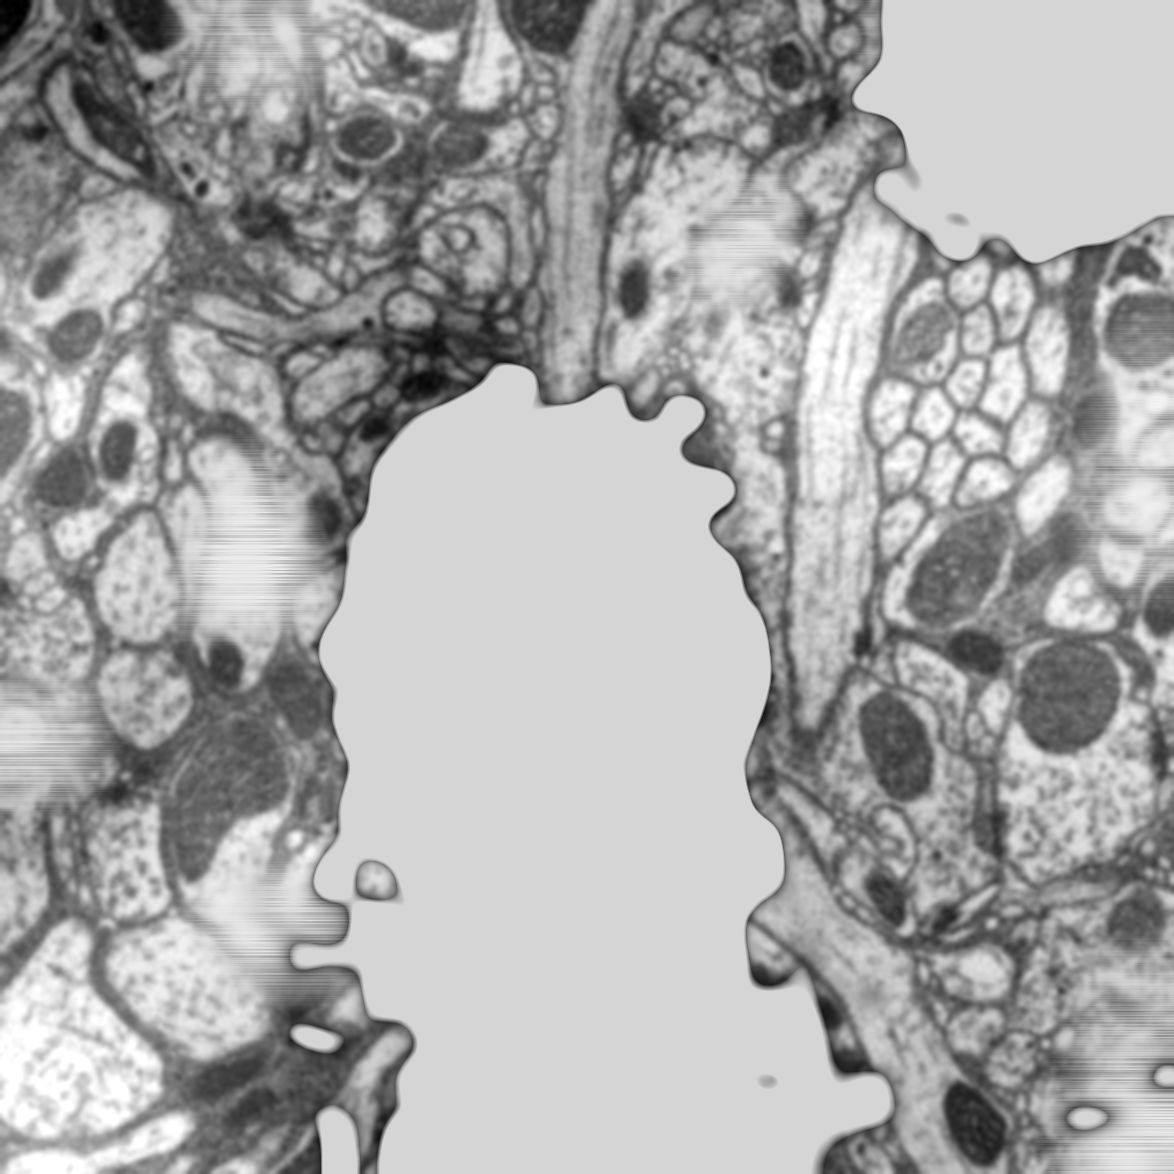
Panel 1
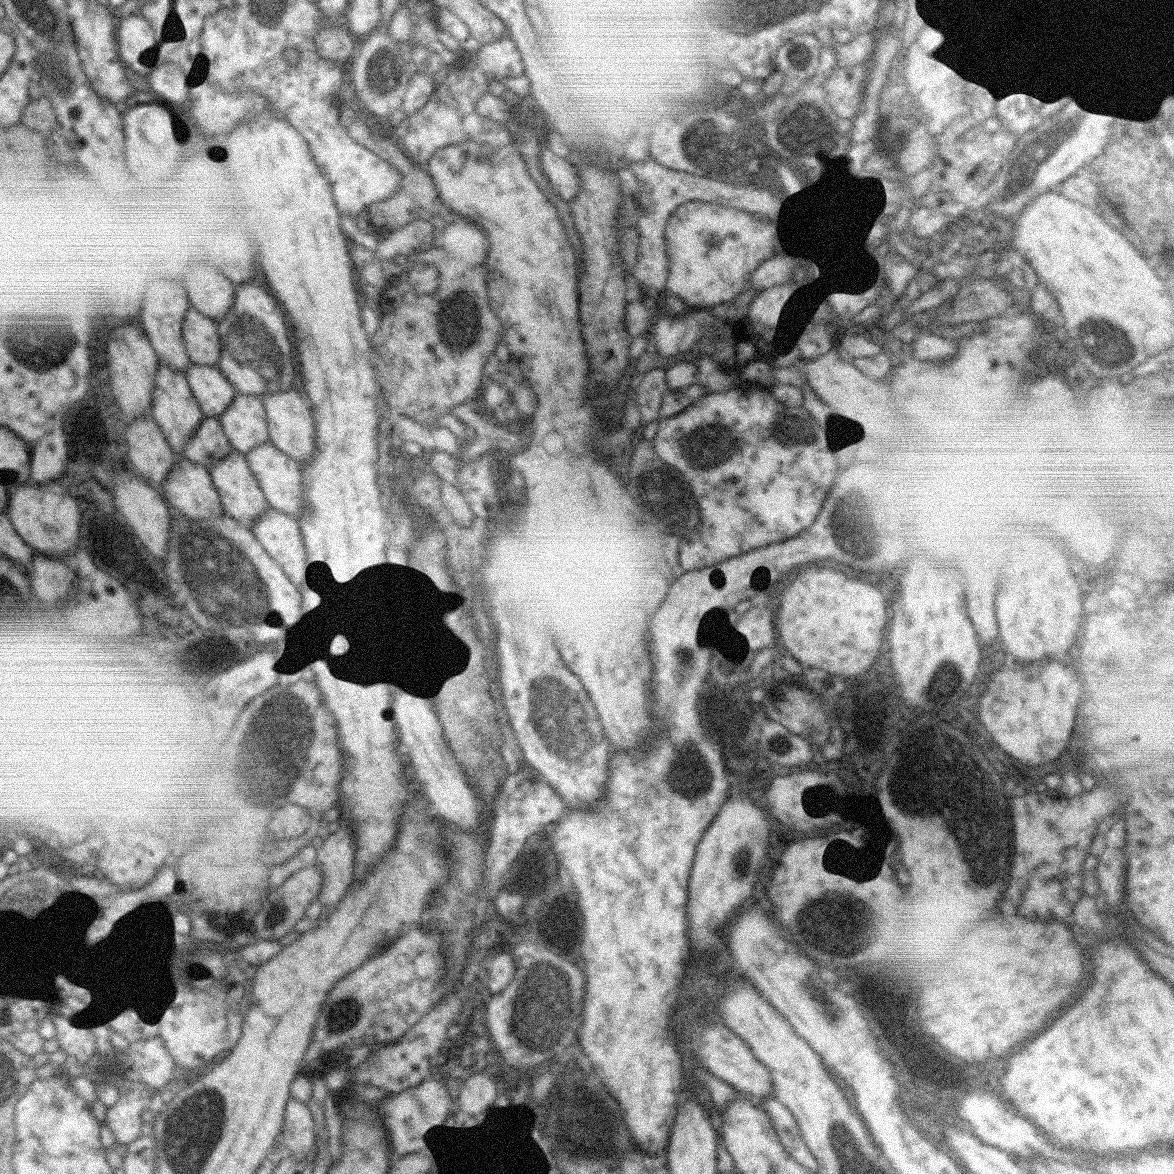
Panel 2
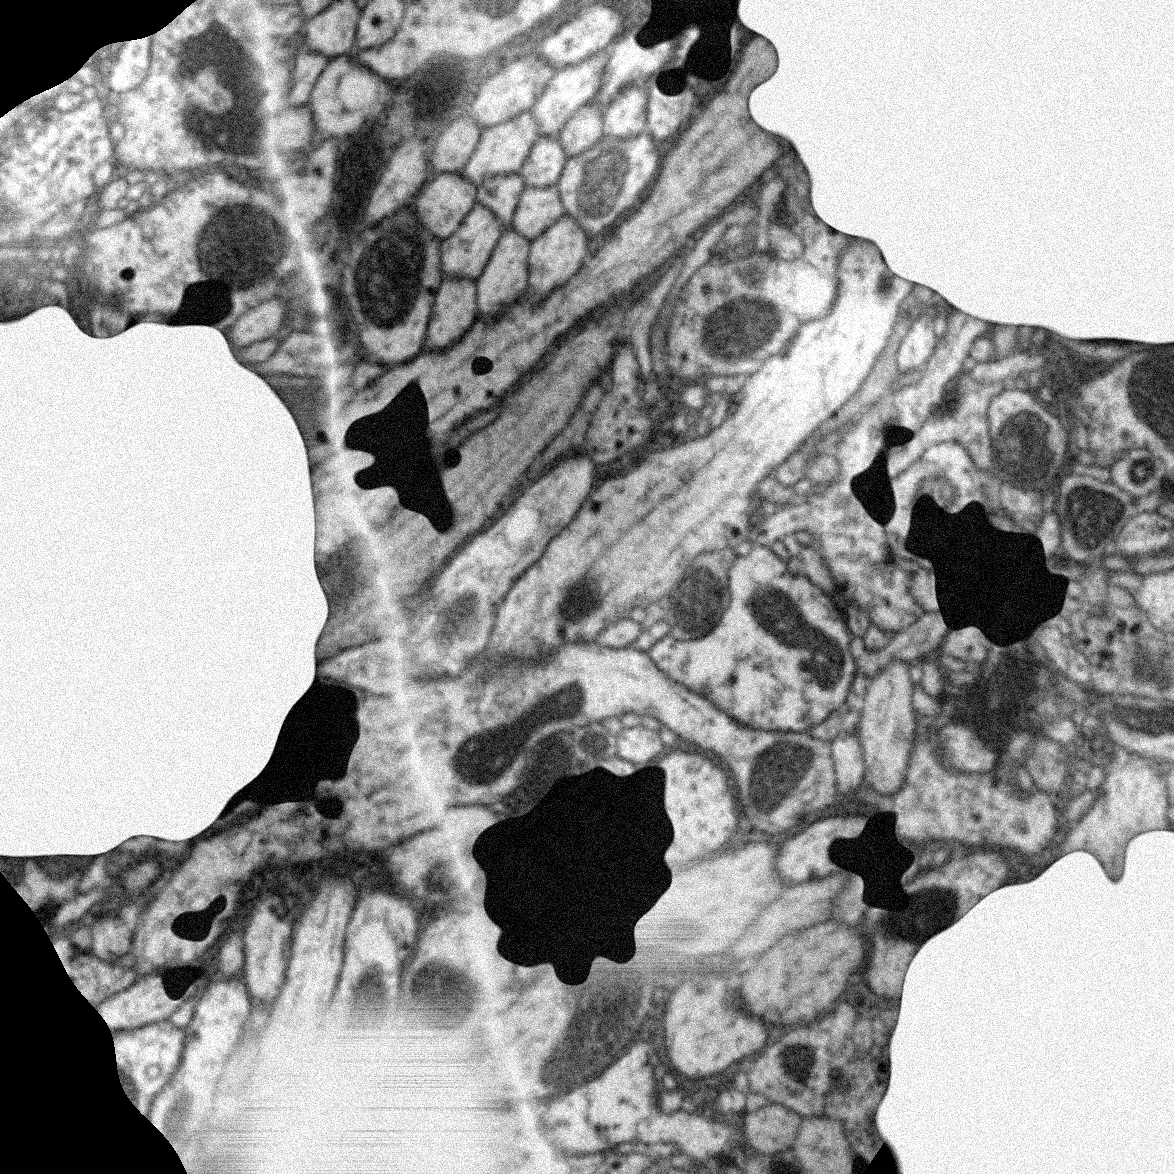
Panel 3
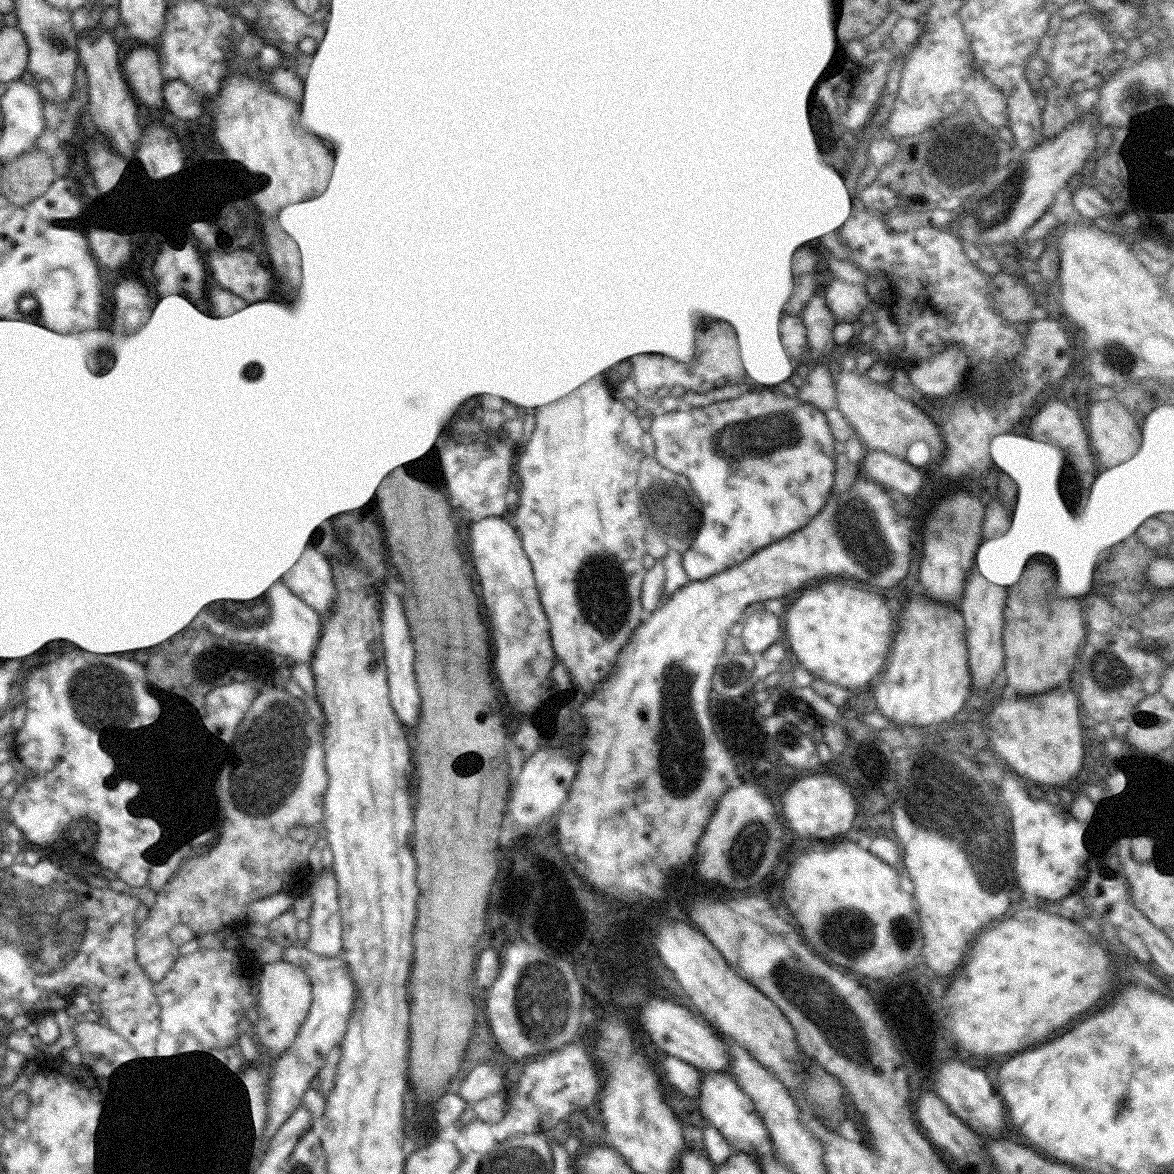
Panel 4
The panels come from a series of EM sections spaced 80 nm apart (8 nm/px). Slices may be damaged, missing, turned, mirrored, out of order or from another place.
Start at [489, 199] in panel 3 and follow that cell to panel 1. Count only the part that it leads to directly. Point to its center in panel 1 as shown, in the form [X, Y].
[977, 435]

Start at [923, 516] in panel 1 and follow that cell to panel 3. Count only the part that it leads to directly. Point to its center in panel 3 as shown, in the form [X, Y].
[454, 307]

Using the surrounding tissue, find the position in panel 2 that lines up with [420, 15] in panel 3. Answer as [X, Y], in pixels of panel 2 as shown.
[25, 424]

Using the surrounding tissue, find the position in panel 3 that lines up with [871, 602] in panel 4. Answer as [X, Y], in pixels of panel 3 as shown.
[724, 824]

